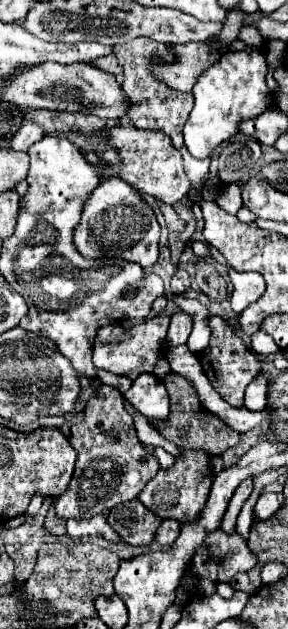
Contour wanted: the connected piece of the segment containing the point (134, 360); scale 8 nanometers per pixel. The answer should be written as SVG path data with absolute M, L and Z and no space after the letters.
M157 314L141 324L131 324L129 330L123 328L123 324L107 324L101 330L97 330L95 346L93 346L93 364L99 370L107 370L119 376L127 376L131 372L137 374L155 374L155 362L159 354L165 354L169 350L167 344L167 328L171 318L167 314Z

